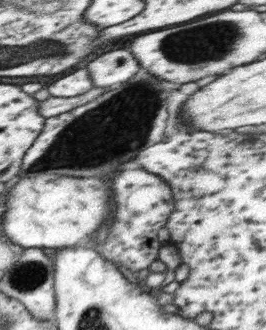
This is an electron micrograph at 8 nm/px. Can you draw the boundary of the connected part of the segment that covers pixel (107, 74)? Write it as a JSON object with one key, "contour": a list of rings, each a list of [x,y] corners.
{"contour":[[[115,49],[99,55],[86,66],[94,87],[109,89],[129,81],[139,71],[140,63],[127,49]]]}

